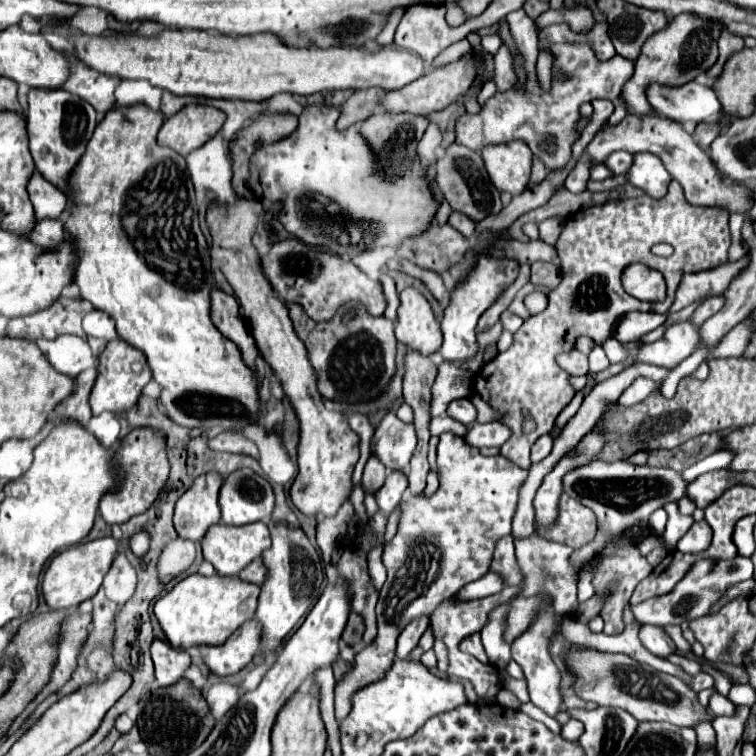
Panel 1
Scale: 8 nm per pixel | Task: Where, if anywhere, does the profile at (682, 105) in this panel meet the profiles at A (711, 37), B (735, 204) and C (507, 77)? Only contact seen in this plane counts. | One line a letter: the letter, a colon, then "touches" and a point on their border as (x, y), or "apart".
A: touches (661, 85)
B: touches (670, 119)
C: apart

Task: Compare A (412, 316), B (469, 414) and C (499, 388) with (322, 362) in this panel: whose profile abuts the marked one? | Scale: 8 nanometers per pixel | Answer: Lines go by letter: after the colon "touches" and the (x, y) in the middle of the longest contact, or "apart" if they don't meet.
A: touches (394, 332)
B: apart
C: apart

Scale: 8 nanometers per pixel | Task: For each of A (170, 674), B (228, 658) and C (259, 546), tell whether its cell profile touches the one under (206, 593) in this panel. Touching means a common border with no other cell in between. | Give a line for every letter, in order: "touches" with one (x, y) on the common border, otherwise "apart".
A: touches (173, 645)
B: touches (229, 636)
C: touches (226, 576)

